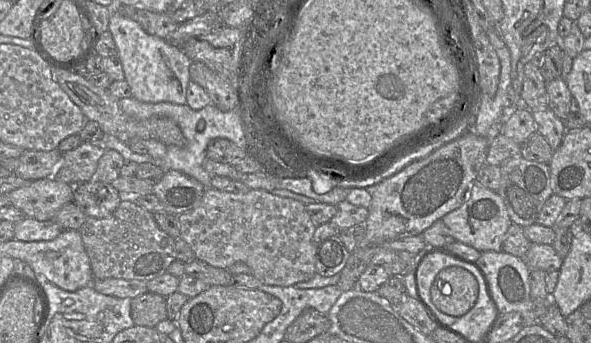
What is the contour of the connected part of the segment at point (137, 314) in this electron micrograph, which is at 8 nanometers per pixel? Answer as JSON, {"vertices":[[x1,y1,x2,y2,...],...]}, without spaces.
{"vertices":[[145,292,131,300,131,316,134,325,155,327,159,322,168,318,166,297]]}

